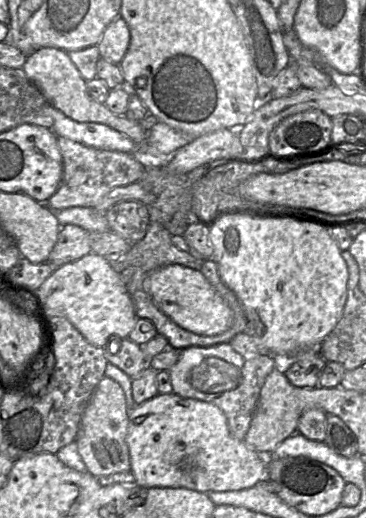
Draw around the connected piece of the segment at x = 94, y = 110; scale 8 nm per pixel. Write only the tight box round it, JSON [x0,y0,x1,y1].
[22,47,148,149]

